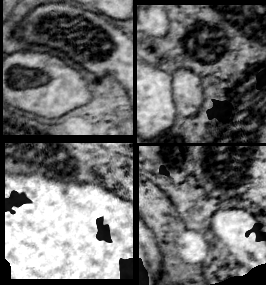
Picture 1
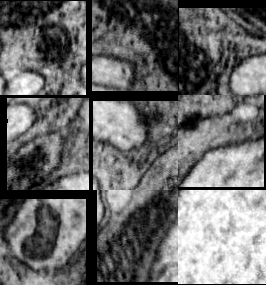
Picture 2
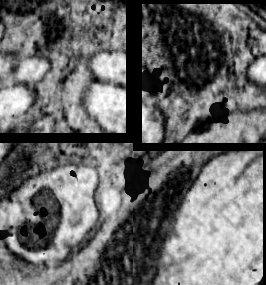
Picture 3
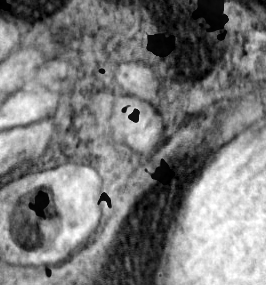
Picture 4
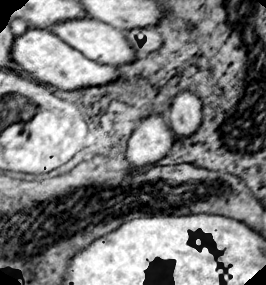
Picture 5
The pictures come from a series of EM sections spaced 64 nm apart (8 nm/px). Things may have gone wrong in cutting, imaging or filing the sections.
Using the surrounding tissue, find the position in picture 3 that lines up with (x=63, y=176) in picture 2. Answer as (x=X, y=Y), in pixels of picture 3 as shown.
(x=56, y=173)

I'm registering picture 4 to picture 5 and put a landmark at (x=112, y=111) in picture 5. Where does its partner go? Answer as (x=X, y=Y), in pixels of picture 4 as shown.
(x=96, y=137)

